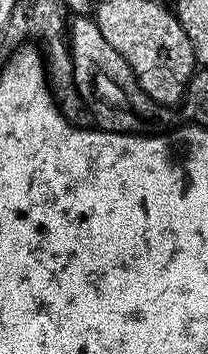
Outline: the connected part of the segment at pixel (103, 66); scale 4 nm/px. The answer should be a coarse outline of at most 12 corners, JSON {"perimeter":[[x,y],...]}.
{"perimeter":[[93,18],[70,27],[73,86],[101,130],[179,122]]}

